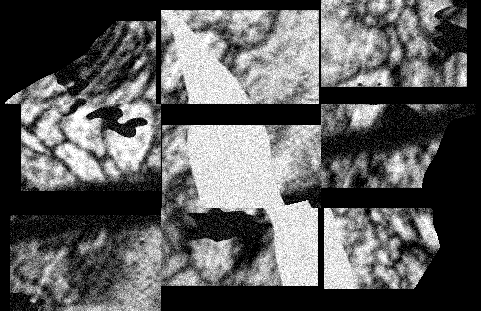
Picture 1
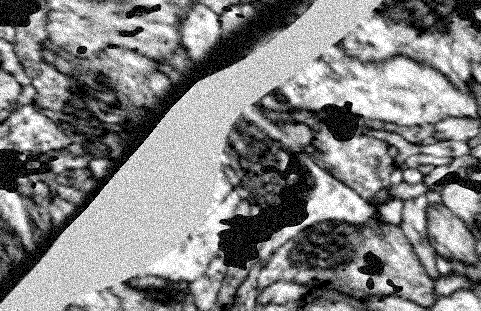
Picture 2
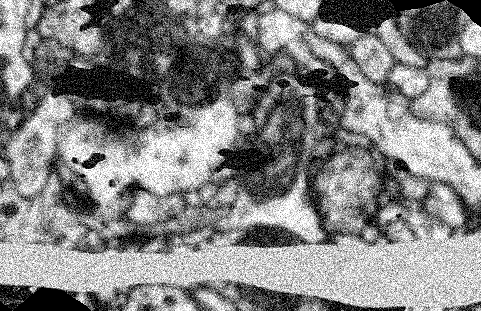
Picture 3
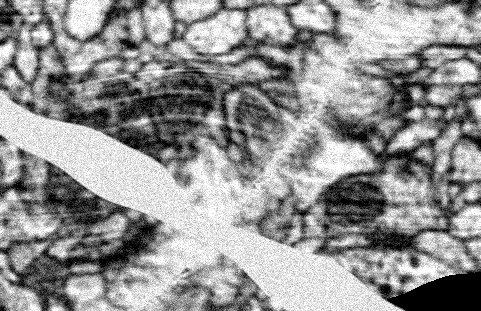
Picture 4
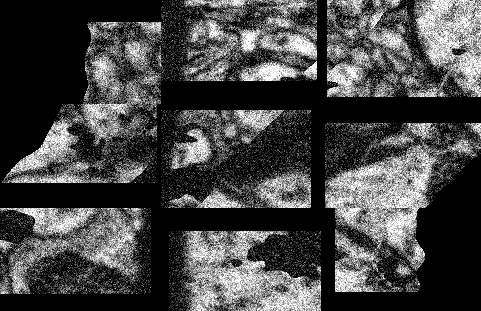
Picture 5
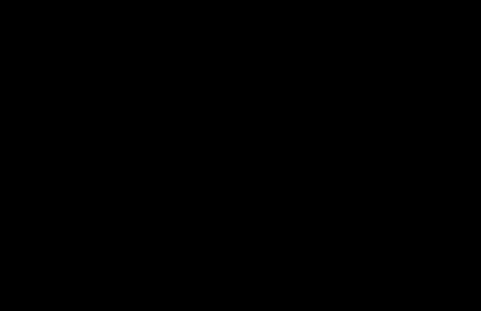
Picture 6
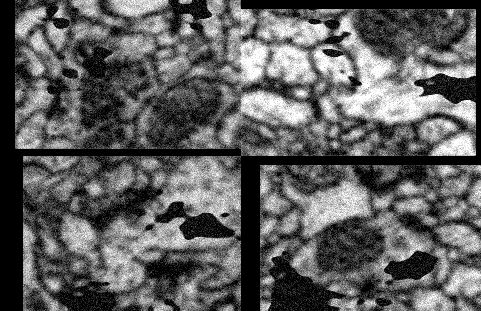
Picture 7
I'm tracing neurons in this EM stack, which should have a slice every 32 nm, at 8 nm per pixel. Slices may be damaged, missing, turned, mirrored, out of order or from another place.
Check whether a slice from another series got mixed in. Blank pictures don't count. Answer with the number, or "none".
5

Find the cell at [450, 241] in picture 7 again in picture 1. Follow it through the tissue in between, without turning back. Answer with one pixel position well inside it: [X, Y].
[434, 5]

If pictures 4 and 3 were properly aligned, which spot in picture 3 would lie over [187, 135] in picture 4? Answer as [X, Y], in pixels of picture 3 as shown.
[174, 104]

